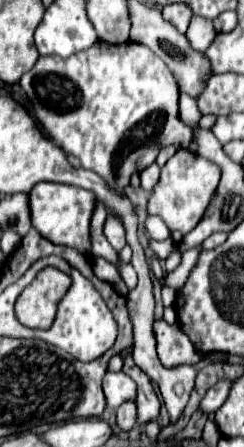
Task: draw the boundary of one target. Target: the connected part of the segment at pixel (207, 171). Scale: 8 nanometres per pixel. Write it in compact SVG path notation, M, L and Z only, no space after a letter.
M181 148L161 168L161 178L151 192L147 212L151 216L159 216L171 232L177 230L181 234L187 234L203 218L203 214L217 190L219 178L221 178L221 168L215 162L209 162L203 156L199 156L187 148Z

